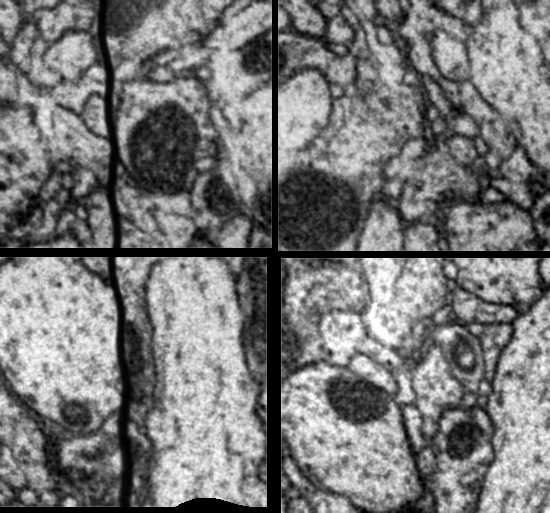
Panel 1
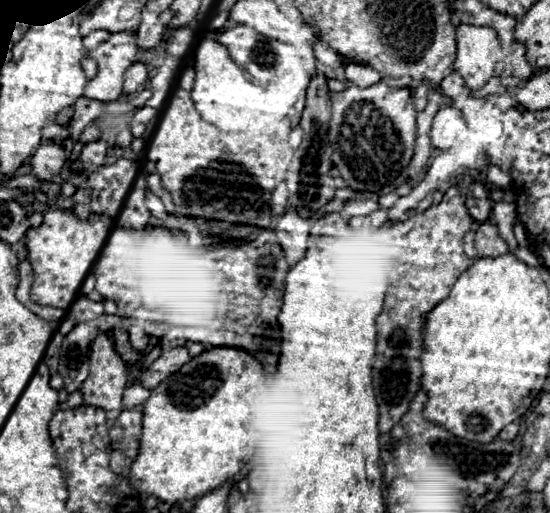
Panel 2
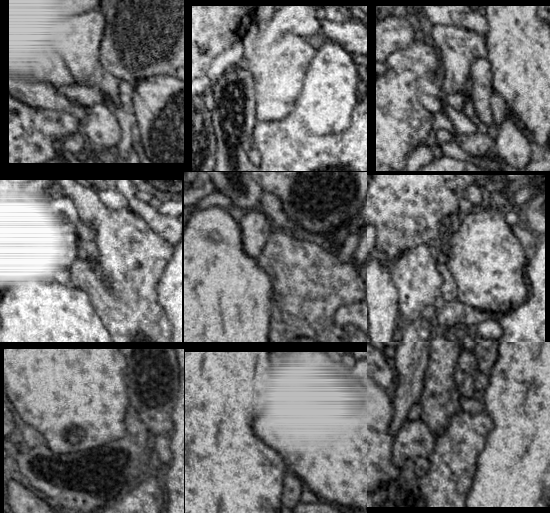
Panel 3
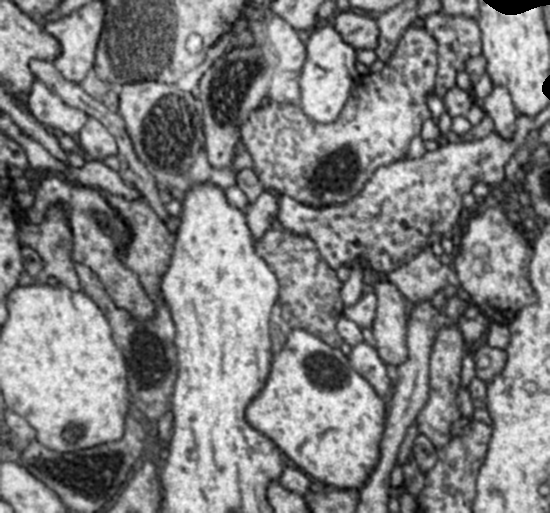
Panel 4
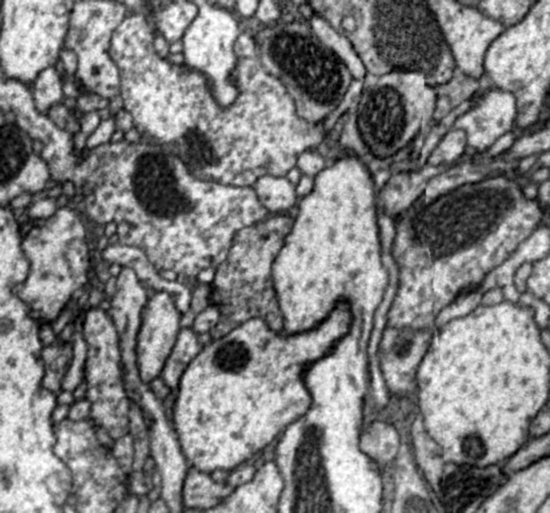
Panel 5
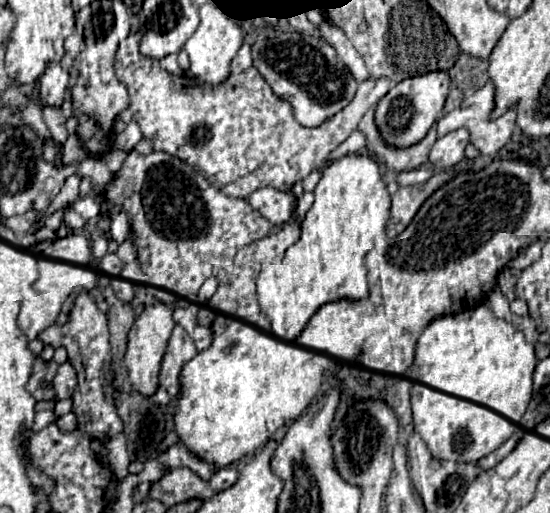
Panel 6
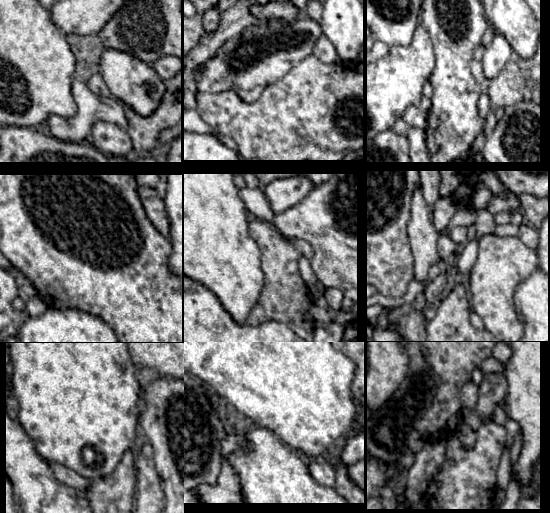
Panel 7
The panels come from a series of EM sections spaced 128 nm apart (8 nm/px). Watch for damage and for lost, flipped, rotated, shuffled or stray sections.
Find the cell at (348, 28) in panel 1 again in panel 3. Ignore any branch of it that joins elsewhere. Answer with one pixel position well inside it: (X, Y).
(394, 34)

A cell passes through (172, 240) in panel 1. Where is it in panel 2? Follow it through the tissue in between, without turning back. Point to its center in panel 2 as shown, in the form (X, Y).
(363, 226)

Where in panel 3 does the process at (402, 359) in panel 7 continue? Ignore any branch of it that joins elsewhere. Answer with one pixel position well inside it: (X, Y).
(381, 298)

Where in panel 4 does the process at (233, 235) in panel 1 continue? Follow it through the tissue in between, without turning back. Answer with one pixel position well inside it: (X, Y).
(265, 210)

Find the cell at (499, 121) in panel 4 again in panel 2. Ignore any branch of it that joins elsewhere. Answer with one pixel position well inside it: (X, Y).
(48, 161)

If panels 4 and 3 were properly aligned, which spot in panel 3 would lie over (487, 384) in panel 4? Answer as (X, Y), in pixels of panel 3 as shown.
(486, 377)

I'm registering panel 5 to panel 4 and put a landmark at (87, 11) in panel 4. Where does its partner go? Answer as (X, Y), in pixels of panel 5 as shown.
(462, 19)

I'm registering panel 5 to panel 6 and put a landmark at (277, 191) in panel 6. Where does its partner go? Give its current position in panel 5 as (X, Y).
(270, 176)

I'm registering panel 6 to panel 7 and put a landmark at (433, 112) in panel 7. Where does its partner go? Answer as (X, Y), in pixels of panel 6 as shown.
(113, 128)

